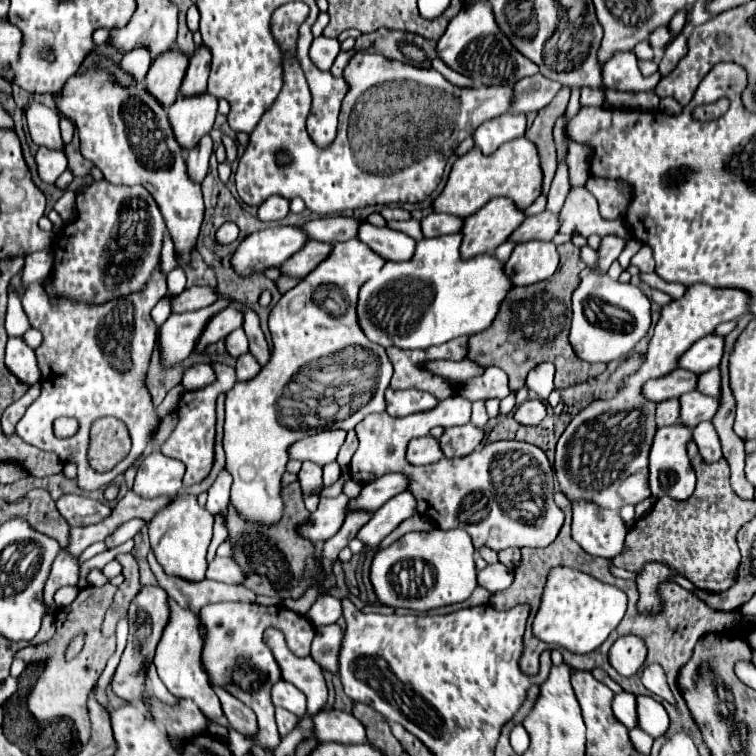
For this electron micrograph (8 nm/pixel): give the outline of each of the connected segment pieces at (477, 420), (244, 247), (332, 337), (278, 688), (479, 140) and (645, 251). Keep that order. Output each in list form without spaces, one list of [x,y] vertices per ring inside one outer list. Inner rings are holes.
[[[484,400],[472,403],[471,422],[477,427],[483,428],[489,420],[489,416],[484,406]]]
[[[272,227],[248,235],[232,257],[232,267],[240,275],[250,275],[258,269],[278,267],[306,245],[308,237],[302,227]]]
[[[352,239],[336,243],[330,257],[322,261],[308,277],[304,277],[294,289],[290,289],[270,313],[268,325],[274,341],[272,359],[262,371],[244,383],[236,383],[226,393],[226,423],[224,423],[224,451],[226,451],[226,469],[232,475],[232,507],[236,513],[250,523],[254,529],[270,529],[282,519],[284,501],[282,501],[282,475],[286,473],[288,447],[314,433],[324,429],[354,429],[366,415],[380,413],[386,409],[384,391],[392,379],[392,363],[386,355],[386,349],[374,345],[360,329],[356,303],[358,289],[370,279],[374,269],[382,269],[386,263],[384,257],[374,253],[362,241]],[[326,369],[340,369],[340,377],[326,385]],[[340,397],[346,397],[346,403],[352,403],[352,413],[344,421],[332,417],[336,415]]]
[[[278,681],[272,687],[272,701],[274,701],[276,707],[284,707],[284,709],[292,711],[298,717],[302,717],[306,713],[306,697],[304,697],[304,693],[300,693],[288,681]]]
[[[504,113],[502,117],[484,121],[474,131],[474,141],[484,155],[494,153],[502,143],[518,139],[526,133],[526,115],[522,113]]]
[[[644,245],[644,247],[632,257],[632,265],[638,265],[640,273],[654,273],[654,257],[652,257],[652,249]]]

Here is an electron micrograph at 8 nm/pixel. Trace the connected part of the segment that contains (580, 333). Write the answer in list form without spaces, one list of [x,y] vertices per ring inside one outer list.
[[[582,247],[582,261],[588,265],[590,273],[572,293],[570,345],[576,355],[588,363],[610,363],[622,359],[650,329],[650,299],[640,287],[632,283],[624,285],[610,279],[608,273],[596,271],[598,253],[594,249]]]

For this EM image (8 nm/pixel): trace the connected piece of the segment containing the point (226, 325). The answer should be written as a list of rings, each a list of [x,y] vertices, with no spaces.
[[[230,305],[228,309],[220,311],[220,313],[214,315],[214,317],[210,319],[210,323],[206,325],[206,329],[204,329],[204,333],[202,333],[196,349],[198,349],[198,351],[204,351],[206,345],[216,343],[218,339],[224,339],[224,337],[226,337],[228,333],[232,333],[234,329],[240,329],[240,327],[242,327],[242,321],[244,321],[244,317],[242,317],[242,311],[240,311],[238,307],[232,307],[232,305]]]

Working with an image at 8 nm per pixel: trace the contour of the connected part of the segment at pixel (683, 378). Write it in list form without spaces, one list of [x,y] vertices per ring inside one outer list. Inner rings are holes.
[[[678,369],[672,371],[670,375],[662,377],[662,379],[652,379],[644,385],[644,395],[650,401],[666,401],[666,399],[674,399],[680,397],[682,393],[694,391],[698,383],[698,375],[690,373],[688,369]]]

